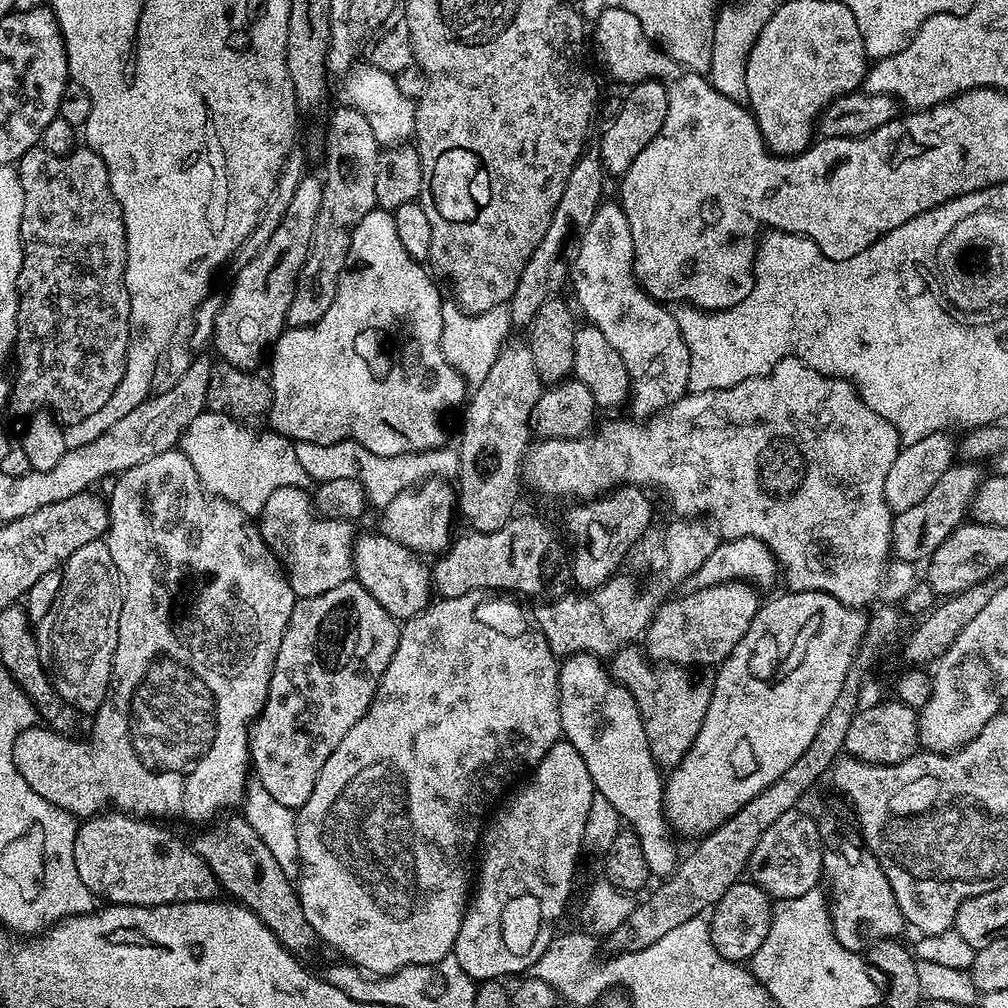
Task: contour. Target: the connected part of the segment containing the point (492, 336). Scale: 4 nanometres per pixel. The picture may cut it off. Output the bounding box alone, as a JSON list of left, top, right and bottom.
[442,302,513,385]

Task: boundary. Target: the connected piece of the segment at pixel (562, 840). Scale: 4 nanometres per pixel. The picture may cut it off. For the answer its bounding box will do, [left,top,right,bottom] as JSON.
[454,738,594,982]

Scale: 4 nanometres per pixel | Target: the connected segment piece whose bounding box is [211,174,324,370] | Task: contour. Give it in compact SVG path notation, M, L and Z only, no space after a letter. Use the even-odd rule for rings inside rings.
M306 174L302 182L298 182L298 190L294 190L294 198L290 207L278 222L278 230L274 230L274 238L262 246L262 250L254 259L239 265L235 270L236 277L232 280L232 289L224 296L224 305L216 319L212 331L211 343L216 344L216 352L223 363L235 368L252 370L259 362L260 355L269 351L270 345L285 331L290 302L294 298L294 290L298 282L298 274L302 270L302 262L306 262L306 250L310 250L310 238L314 234L314 218L318 218L318 206L322 206L323 179L319 175Z

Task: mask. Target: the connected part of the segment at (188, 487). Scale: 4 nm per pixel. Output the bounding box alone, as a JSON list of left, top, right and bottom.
[12,450,298,822]

